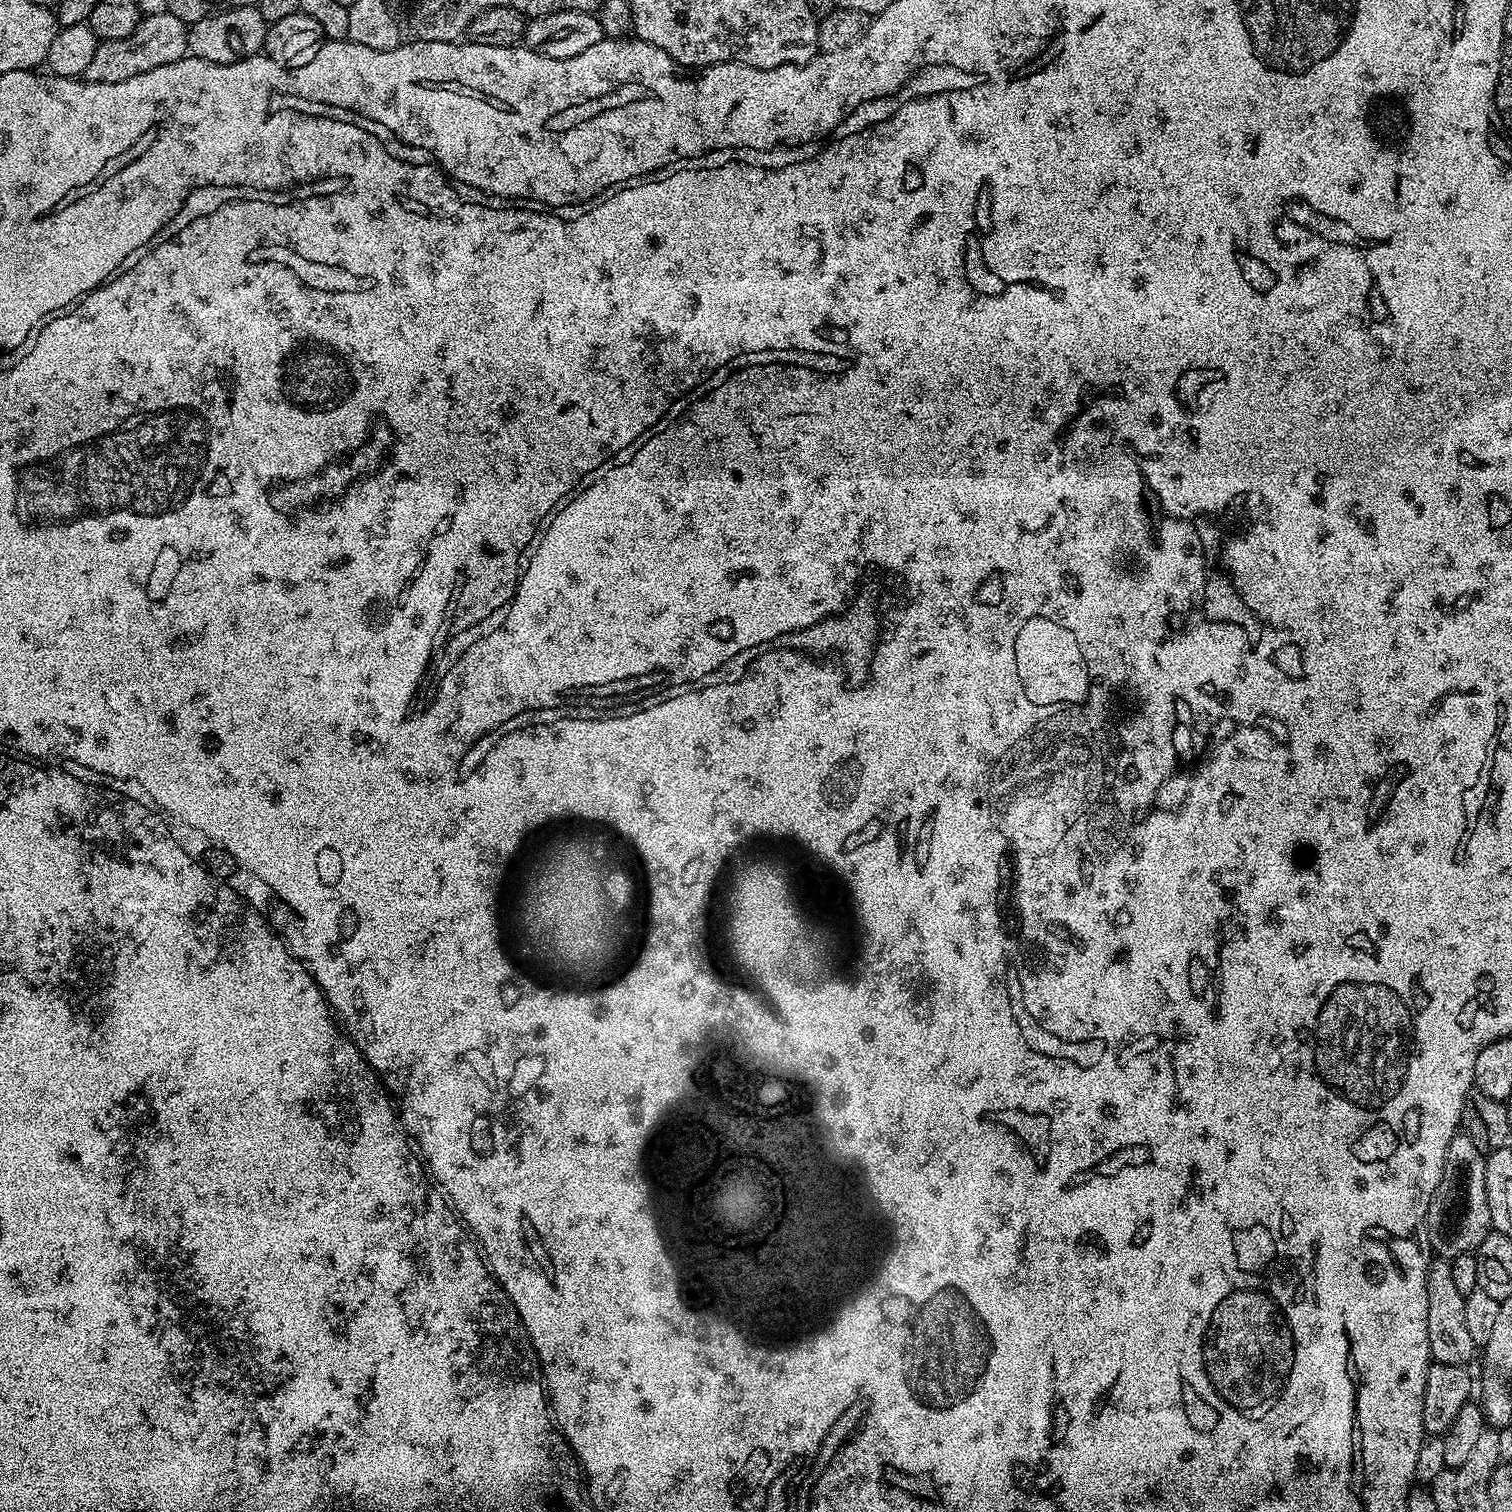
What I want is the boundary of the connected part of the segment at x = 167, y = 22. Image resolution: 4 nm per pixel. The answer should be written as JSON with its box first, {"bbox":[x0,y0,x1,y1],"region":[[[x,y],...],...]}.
{"bbox":[86,11,189,82],"region":[[[167,11],[145,15],[134,34],[97,43],[86,73],[87,79],[92,82],[126,82],[126,78],[134,78],[134,74],[146,74],[146,70],[158,70],[158,66],[178,62],[189,55],[188,29],[189,25]]]}

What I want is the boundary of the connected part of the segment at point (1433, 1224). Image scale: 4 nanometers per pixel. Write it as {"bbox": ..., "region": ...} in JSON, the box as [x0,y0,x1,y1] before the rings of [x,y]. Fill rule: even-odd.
{"bbox":[1426,1130,1493,1262],"region":[[[1463,1130],[1457,1131],[1456,1136],[1450,1138],[1450,1146],[1446,1146],[1444,1173],[1428,1207],[1426,1244],[1431,1251],[1432,1248],[1436,1251],[1437,1257],[1449,1262],[1458,1258],[1458,1254],[1475,1253],[1476,1248],[1482,1246],[1482,1238],[1493,1231],[1490,1206],[1486,1202],[1484,1158],[1485,1153],[1480,1152],[1474,1142],[1470,1142]]]}

